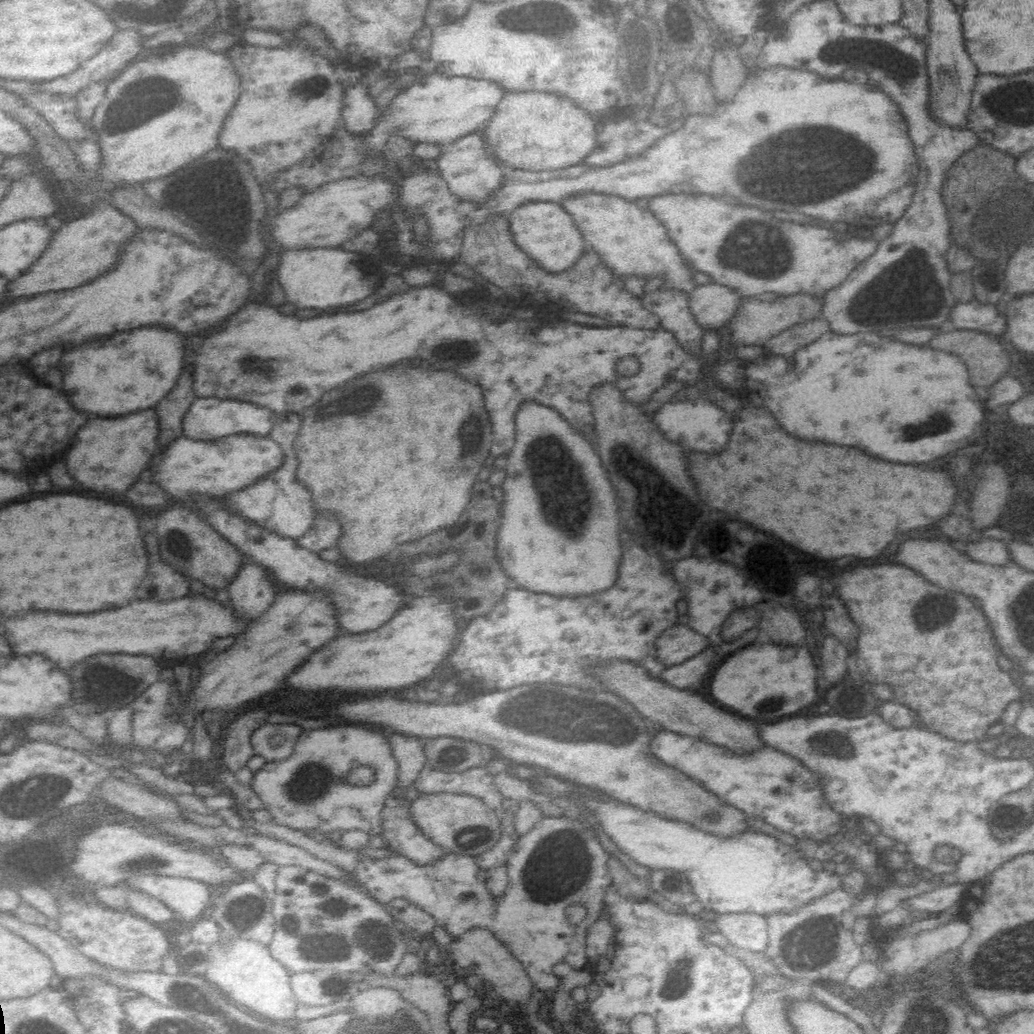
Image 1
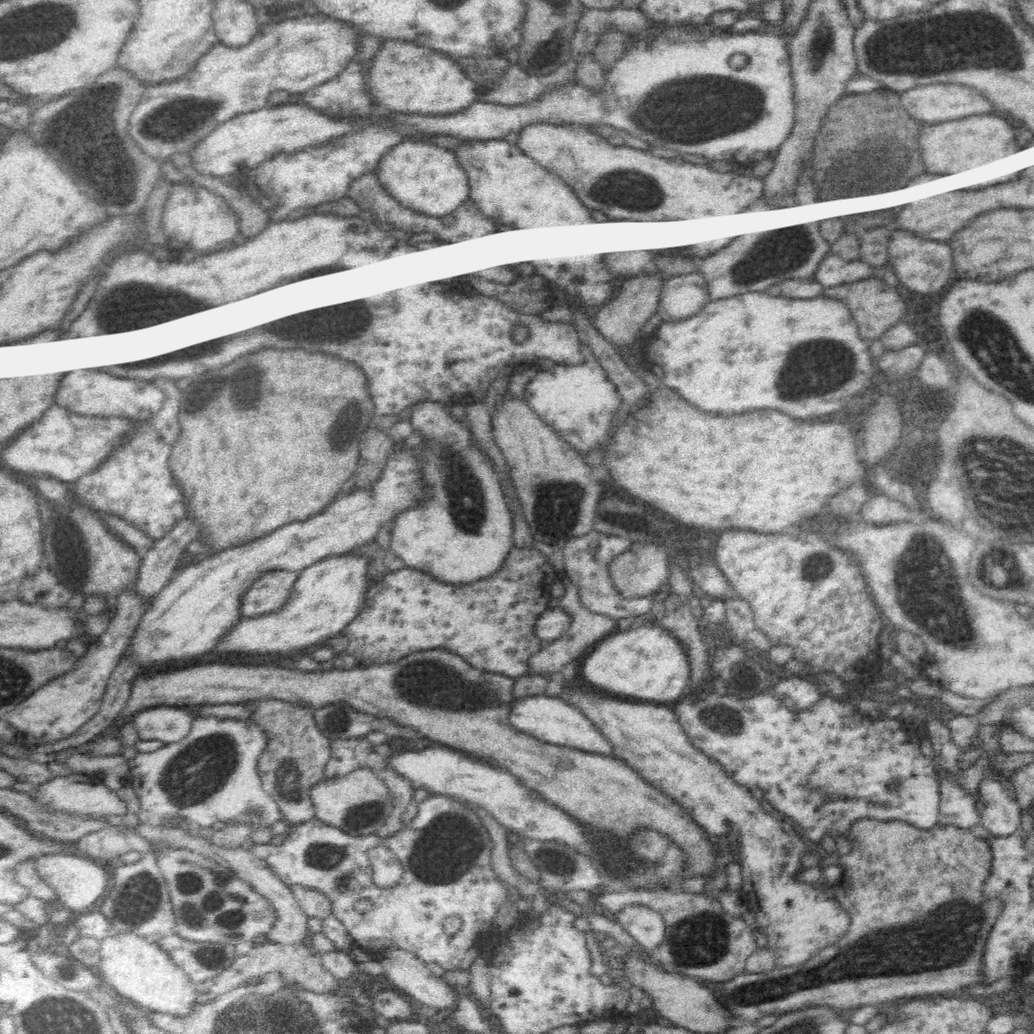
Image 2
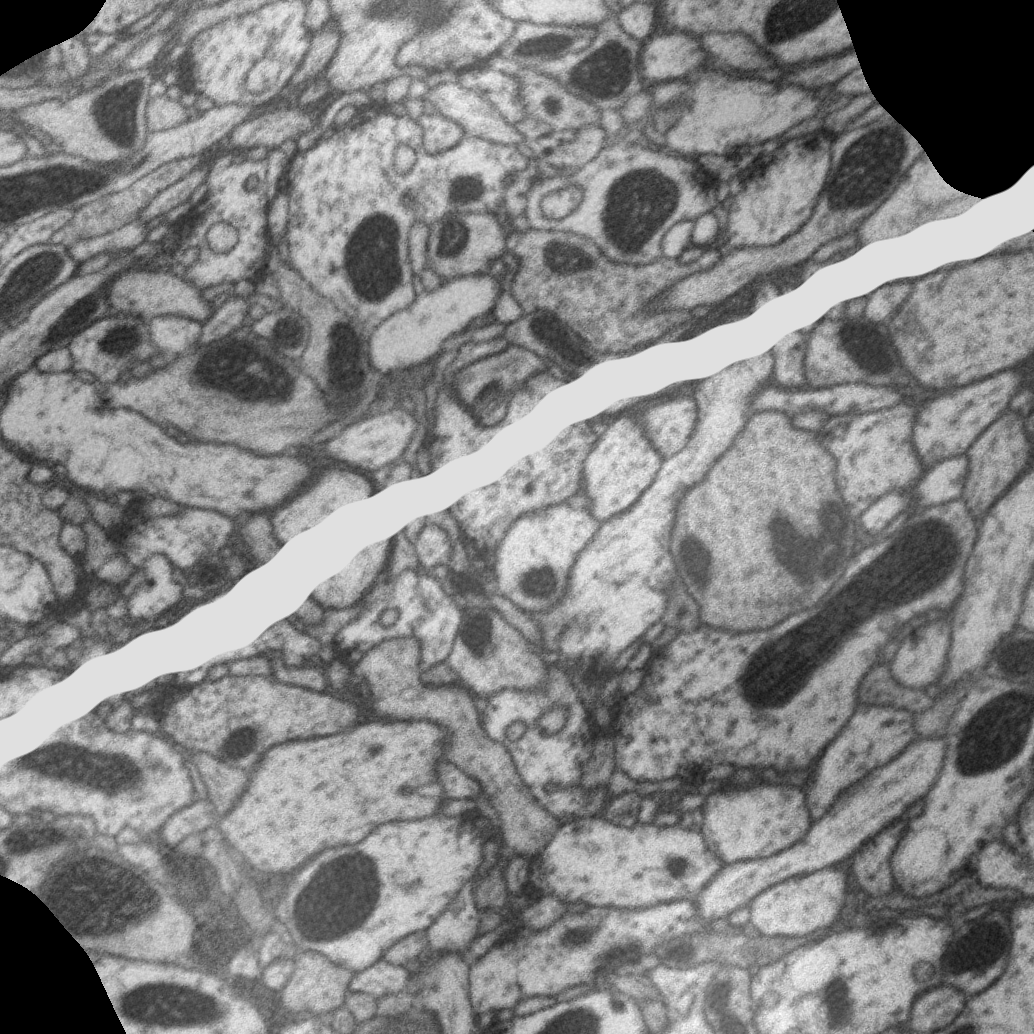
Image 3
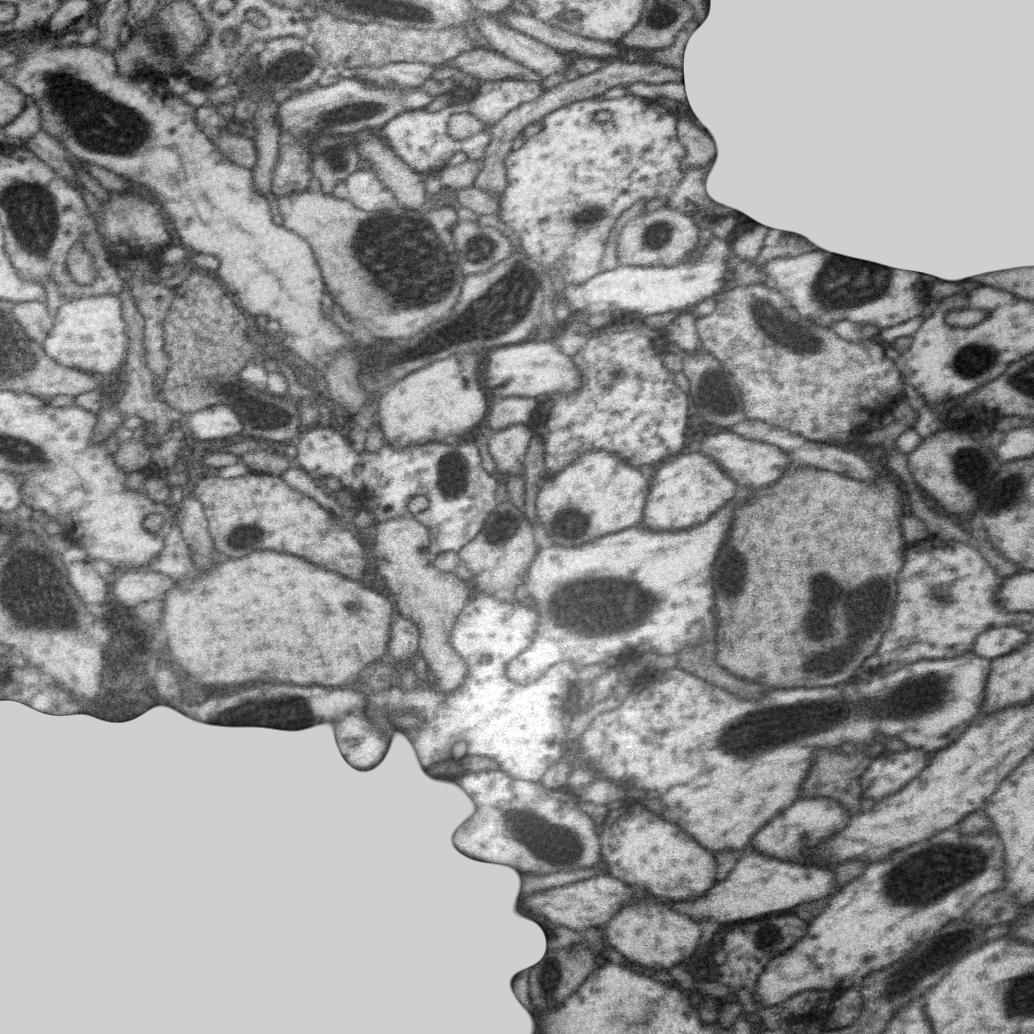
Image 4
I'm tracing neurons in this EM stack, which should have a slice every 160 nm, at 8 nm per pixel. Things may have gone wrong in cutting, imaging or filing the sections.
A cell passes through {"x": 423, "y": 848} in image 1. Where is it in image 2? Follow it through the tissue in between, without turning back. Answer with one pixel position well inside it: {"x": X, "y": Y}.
{"x": 294, "y": 760}

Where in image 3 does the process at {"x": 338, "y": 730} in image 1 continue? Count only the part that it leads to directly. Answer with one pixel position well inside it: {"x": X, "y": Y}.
{"x": 636, "y": 193}

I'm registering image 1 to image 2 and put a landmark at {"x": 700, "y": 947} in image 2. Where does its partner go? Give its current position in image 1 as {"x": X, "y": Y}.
{"x": 807, "y": 957}

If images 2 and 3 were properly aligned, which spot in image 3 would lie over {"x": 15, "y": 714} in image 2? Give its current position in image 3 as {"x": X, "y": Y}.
{"x": 825, "y": 164}

